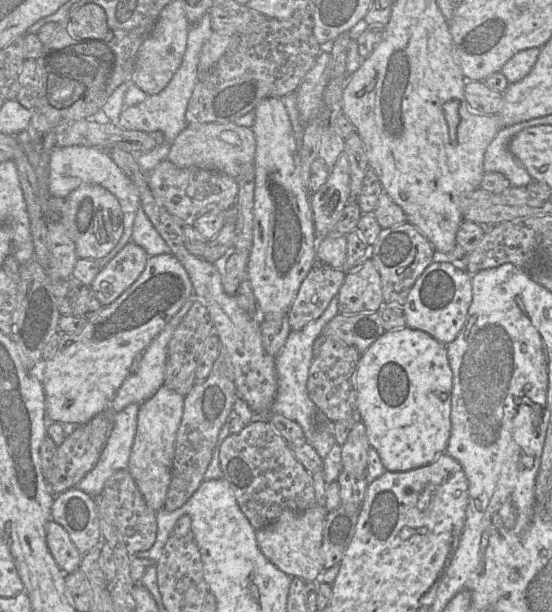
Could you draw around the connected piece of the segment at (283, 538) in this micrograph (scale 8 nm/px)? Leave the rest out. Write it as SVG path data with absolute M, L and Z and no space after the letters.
M317 504L304 512L286 509L272 523L256 531L257 544L269 561L292 578L319 582L319 577L325 569L321 544L327 514L326 507Z

